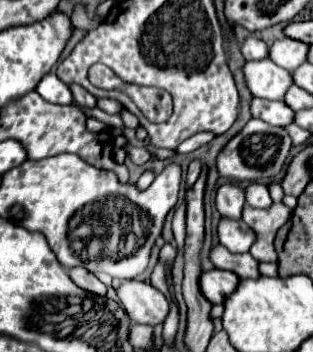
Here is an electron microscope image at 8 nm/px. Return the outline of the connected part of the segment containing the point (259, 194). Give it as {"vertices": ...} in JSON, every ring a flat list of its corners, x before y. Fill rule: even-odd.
{"vertices":[[249,183,247,189,245,189,245,195,247,195,247,203,251,207,267,209,273,203,271,197,269,197,269,191,267,191,265,183]]}

